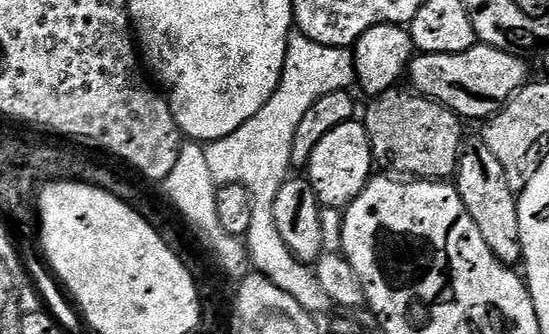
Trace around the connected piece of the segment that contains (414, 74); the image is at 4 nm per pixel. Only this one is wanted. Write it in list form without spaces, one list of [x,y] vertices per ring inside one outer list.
[[[483,44],[457,54],[417,53],[408,65],[406,78],[412,81],[410,86],[415,93],[442,103],[447,110],[459,114],[461,119],[487,120],[498,113],[529,81],[528,66],[520,57],[519,53],[511,50]]]

